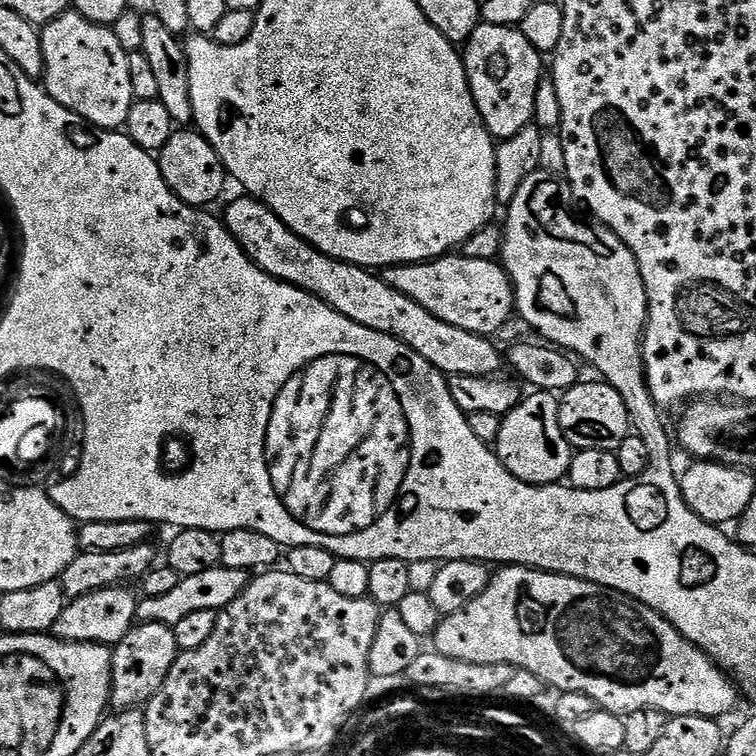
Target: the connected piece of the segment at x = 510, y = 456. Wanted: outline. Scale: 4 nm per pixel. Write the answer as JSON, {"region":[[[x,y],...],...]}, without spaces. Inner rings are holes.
{"region":[[[533,391],[528,395],[521,399],[518,407],[502,417],[494,445],[496,457],[522,482],[537,486],[561,483],[568,475],[574,449],[566,434],[562,434],[560,401],[554,392]]]}

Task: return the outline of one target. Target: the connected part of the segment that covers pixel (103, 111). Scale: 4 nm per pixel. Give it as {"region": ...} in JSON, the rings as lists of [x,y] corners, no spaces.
{"region":[[[69,10],[43,25],[40,41],[44,55],[44,91],[94,128],[123,129],[134,97],[128,53],[119,45],[113,29],[90,22],[82,18],[80,12]]]}

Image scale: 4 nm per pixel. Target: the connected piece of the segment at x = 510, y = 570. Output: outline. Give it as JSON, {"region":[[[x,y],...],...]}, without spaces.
{"region":[[[504,566],[491,573],[488,585],[462,610],[458,610],[452,616],[445,616],[439,621],[434,633],[435,651],[441,652],[446,658],[457,660],[458,662],[478,662],[479,664],[509,664],[512,668],[530,670],[530,674],[538,674],[542,682],[549,688],[557,688],[557,693],[581,692],[583,696],[588,696],[596,703],[597,709],[605,712],[612,712],[616,716],[629,716],[634,710],[643,708],[653,708],[662,710],[668,717],[673,716],[711,716],[721,718],[727,712],[732,712],[736,708],[736,692],[738,688],[730,679],[724,669],[719,668],[712,659],[696,644],[691,644],[686,637],[682,635],[670,623],[664,619],[660,612],[650,610],[637,600],[631,600],[621,592],[610,592],[605,590],[601,584],[595,584],[589,580],[579,580],[573,576],[563,576],[561,572],[539,572],[537,568],[522,568],[519,566]]]}

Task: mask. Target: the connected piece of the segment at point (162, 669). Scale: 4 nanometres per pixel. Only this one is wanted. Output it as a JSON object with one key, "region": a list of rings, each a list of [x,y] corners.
{"region":[[[137,623],[126,634],[126,638],[122,638],[122,642],[115,645],[112,653],[111,707],[127,710],[147,705],[152,695],[163,686],[177,655],[178,649],[169,625]]]}

